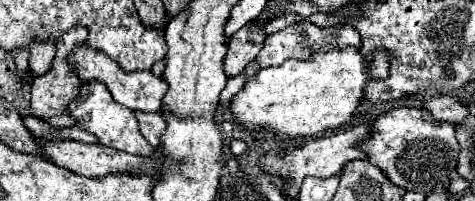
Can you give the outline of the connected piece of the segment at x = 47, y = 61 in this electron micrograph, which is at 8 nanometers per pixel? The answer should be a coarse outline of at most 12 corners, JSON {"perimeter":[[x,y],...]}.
{"perimeter":[[54,38],[30,44],[30,70],[42,76],[56,54]]}

